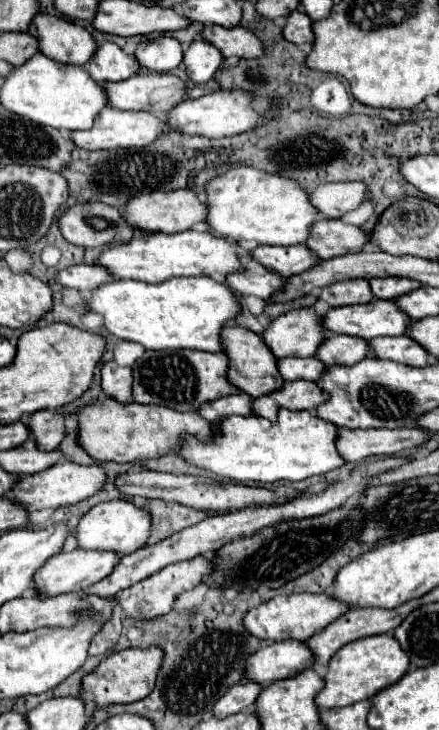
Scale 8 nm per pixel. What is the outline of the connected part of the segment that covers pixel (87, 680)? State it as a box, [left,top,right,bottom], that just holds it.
[80,647,162,709]

